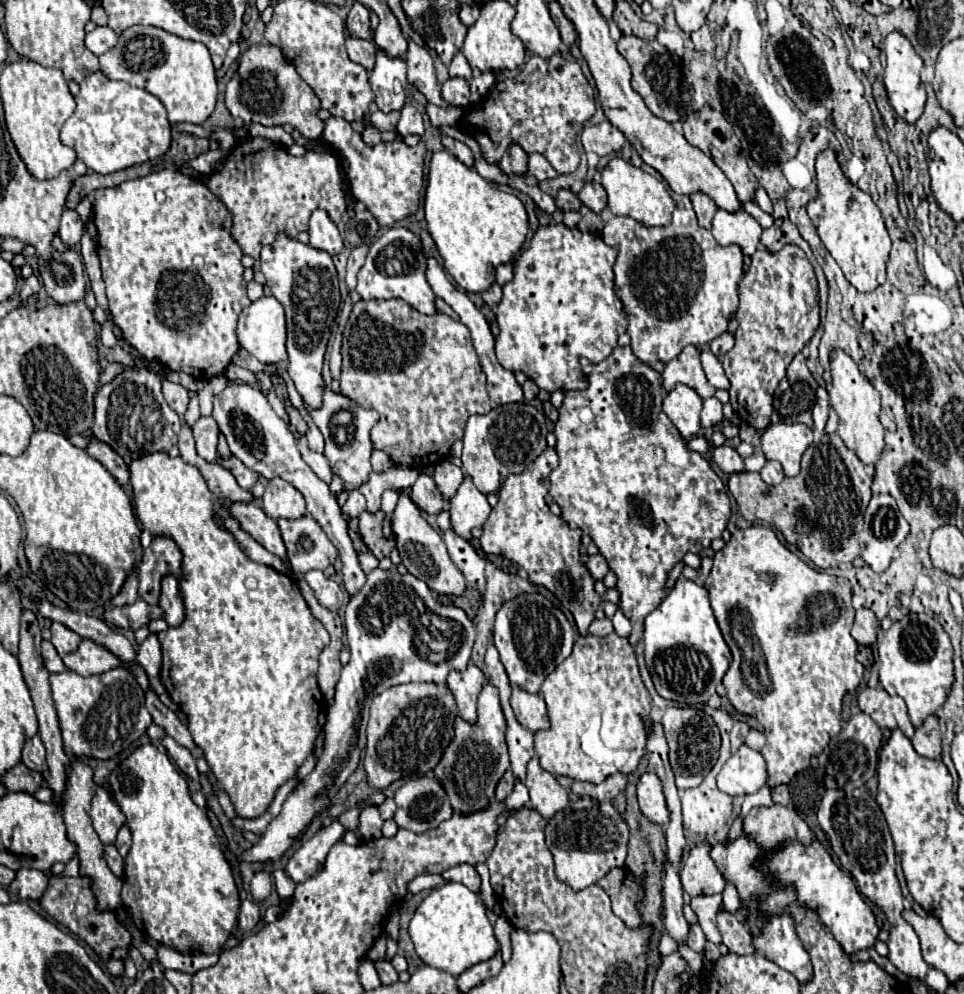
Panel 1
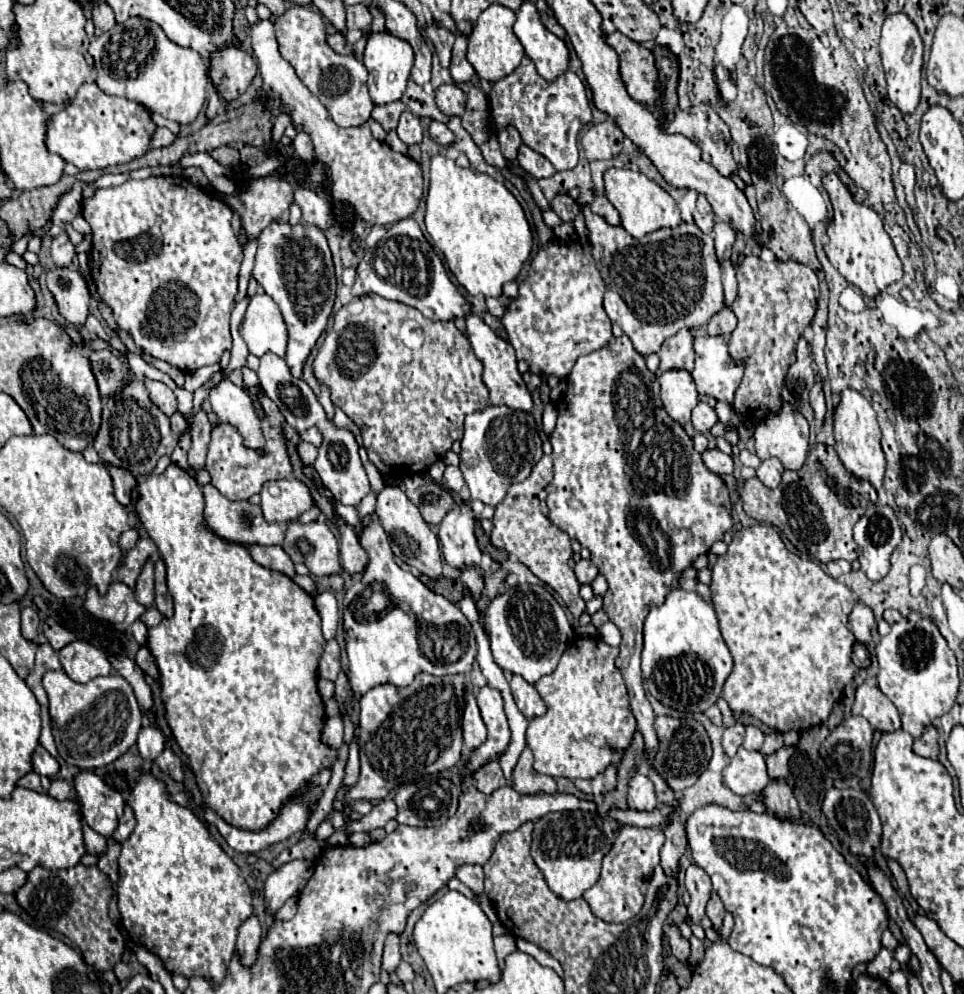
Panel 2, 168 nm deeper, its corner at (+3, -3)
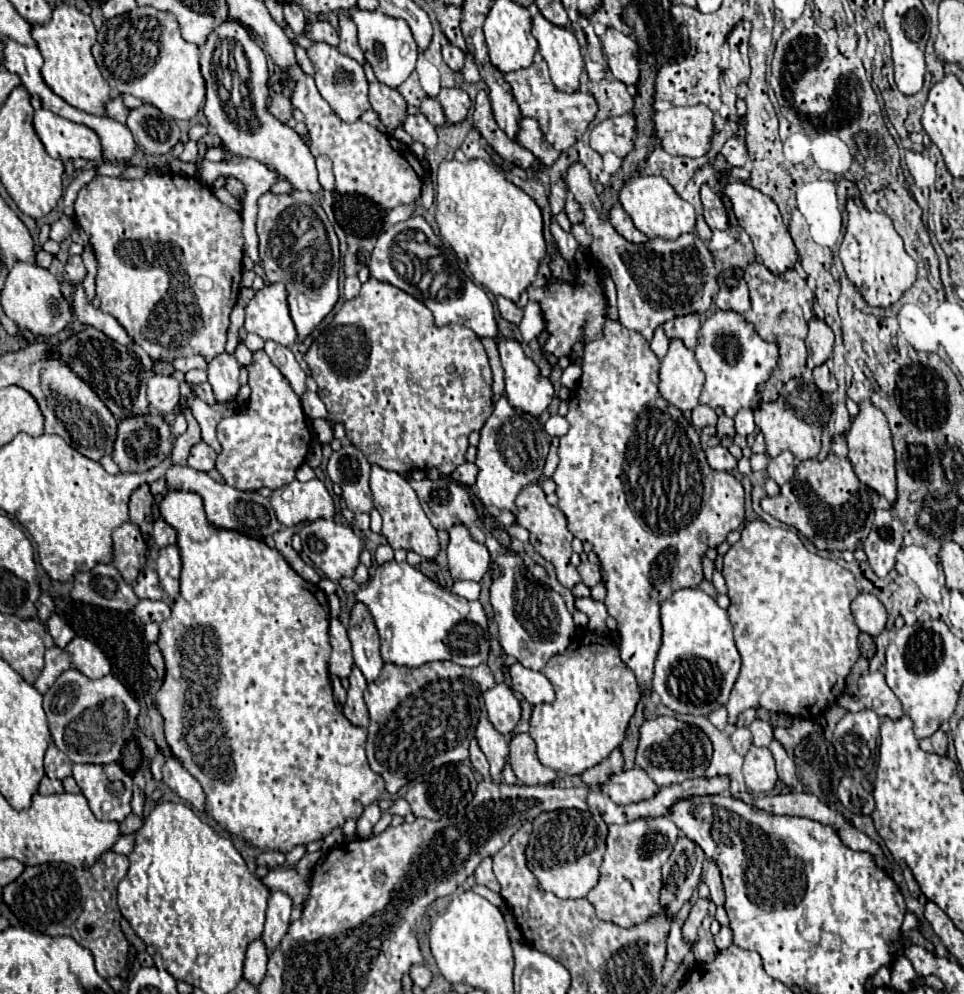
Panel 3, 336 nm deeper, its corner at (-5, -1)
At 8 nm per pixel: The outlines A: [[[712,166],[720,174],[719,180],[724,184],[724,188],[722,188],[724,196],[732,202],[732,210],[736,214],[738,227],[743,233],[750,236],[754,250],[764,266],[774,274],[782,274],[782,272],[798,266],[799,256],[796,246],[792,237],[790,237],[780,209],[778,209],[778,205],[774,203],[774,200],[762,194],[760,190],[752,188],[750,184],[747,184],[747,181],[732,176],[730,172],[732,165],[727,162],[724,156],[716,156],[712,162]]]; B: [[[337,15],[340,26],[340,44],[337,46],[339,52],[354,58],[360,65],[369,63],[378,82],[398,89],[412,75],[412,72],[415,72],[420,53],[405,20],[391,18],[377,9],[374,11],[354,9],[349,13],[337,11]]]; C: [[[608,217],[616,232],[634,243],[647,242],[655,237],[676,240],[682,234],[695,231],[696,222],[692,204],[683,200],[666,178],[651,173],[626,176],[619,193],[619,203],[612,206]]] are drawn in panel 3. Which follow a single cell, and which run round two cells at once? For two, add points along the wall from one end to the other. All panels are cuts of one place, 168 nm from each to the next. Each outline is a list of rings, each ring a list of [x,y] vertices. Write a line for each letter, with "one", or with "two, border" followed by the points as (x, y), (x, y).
A: one
B: two, border (347, 13), (355, 24), (357, 43), (366, 61)
C: two, border (618, 203), (632, 223), (648, 239)

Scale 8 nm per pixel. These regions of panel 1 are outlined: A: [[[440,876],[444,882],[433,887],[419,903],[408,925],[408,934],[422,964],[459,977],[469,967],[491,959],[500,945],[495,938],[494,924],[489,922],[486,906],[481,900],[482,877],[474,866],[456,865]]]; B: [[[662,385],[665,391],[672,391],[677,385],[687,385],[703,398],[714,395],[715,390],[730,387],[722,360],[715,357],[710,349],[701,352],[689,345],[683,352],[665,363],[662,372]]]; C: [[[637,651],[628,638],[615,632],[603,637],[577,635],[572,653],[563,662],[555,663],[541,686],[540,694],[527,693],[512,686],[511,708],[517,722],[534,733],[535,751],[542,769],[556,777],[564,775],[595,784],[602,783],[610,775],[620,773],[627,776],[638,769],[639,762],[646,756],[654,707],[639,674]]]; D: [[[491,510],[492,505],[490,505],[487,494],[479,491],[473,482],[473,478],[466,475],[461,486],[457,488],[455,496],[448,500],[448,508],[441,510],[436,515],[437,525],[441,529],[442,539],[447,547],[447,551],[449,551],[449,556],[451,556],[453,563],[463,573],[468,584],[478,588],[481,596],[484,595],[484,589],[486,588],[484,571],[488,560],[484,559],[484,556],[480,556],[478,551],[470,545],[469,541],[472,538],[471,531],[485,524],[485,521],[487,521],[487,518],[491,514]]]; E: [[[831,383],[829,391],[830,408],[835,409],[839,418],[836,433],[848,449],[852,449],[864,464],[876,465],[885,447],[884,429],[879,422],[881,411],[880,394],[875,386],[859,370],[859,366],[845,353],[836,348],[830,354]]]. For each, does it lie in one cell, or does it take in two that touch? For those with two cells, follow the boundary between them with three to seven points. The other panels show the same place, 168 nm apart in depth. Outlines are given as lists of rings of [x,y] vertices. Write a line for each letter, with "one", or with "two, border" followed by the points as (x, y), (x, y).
A: two, border (444, 882), (447, 880), (460, 882), (470, 890), (479, 893)
B: two, border (700, 352), (699, 360), (705, 378), (715, 389)
C: two, border (540, 693), (545, 704), (549, 725), (547, 729), (539, 730), (534, 734)
D: two, border (447, 508), (452, 528), (468, 541)
E: one

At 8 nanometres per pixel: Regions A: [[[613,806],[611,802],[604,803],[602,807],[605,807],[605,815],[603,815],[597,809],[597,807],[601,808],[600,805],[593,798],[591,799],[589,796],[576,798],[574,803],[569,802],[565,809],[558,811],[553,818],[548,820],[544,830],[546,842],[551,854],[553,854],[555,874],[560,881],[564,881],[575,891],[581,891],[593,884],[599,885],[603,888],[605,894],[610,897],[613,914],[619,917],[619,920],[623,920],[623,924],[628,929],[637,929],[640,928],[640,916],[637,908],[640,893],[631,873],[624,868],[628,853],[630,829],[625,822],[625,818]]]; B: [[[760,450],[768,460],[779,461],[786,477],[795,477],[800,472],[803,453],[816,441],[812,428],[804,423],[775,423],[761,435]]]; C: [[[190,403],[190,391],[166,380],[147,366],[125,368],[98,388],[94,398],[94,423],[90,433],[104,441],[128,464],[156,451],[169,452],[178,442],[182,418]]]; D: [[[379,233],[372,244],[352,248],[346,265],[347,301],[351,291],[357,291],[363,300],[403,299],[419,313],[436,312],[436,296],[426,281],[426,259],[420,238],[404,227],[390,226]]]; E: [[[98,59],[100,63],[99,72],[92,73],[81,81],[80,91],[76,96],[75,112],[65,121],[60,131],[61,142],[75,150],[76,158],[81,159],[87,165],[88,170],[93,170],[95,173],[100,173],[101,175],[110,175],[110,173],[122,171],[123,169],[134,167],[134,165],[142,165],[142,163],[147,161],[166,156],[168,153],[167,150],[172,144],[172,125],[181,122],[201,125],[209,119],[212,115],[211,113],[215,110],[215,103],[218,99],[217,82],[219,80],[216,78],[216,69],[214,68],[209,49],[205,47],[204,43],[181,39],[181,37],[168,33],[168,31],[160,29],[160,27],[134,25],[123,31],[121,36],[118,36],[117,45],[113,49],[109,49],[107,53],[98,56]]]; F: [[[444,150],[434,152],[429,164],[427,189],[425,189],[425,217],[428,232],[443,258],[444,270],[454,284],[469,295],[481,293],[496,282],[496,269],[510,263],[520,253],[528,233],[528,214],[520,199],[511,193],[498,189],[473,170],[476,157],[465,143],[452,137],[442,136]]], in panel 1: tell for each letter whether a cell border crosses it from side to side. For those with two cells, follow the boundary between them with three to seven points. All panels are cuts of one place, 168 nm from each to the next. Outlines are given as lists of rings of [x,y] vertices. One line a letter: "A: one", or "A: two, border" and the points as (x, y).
A: two, border (623, 868), (611, 868), (595, 883)
B: one
C: two, border (163, 378), (161, 384), (162, 396), (181, 418)
D: two, border (369, 245), (365, 260), (356, 275), (356, 289)
E: two, border (100, 70), (109, 78), (123, 80), (148, 90), (163, 105), (167, 119), (172, 124)
F: two, border (444, 150), (447, 149), (464, 164), (472, 168)

